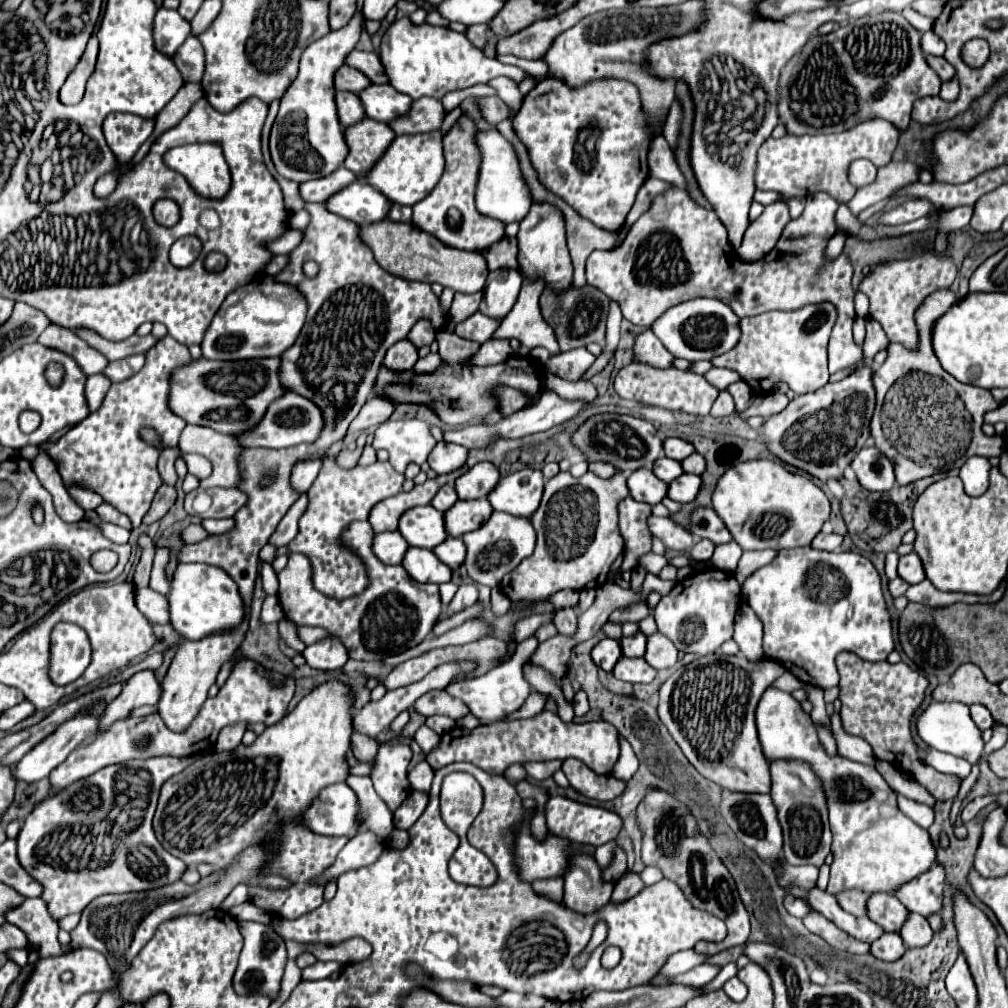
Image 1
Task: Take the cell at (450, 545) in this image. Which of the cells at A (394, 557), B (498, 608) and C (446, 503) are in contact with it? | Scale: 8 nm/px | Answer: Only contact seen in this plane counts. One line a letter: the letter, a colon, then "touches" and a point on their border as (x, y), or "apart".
A: apart
B: apart
C: apart

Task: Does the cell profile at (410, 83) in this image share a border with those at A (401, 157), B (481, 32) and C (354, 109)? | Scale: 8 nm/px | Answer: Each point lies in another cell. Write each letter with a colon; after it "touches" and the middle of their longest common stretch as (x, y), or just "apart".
A: apart
B: touches (472, 43)
C: apart

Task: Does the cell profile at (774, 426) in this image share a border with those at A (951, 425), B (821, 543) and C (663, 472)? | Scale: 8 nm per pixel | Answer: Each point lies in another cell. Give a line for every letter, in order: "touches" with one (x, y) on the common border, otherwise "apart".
A: touches (869, 422)
B: apart
C: apart

